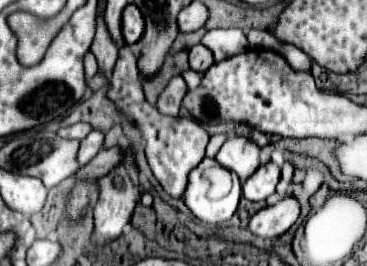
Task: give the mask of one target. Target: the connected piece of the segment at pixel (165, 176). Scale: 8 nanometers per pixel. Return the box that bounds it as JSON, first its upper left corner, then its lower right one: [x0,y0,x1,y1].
[110,44,210,198]

